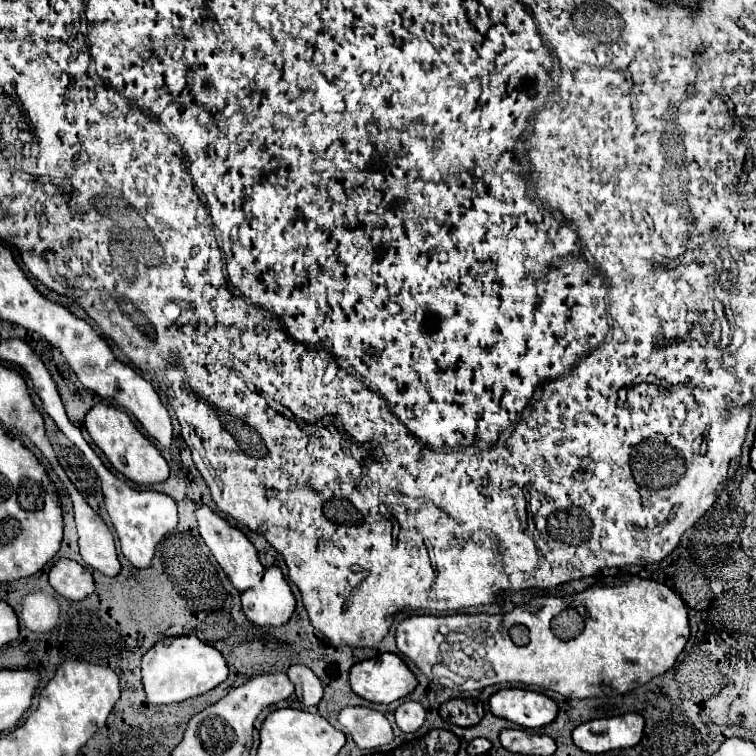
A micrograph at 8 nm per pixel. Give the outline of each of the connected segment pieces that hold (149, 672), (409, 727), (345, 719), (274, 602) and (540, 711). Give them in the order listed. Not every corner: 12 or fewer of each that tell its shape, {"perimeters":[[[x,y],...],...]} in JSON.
{"perimeters":[[[194,634],[142,656],[150,704],[200,696],[228,678],[220,652]],[[414,700],[396,708],[402,732],[416,732],[424,724],[424,708]],[[348,706],[338,722],[358,748],[392,742],[386,716],[374,708]],[[278,566],[242,592],[258,626],[282,626],[296,600]],[[506,688],[490,712],[522,728],[554,722],[558,704],[540,692]]]}

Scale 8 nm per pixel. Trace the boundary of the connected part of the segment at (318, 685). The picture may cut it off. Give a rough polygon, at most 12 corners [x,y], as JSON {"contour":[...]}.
{"contour":[[290,666],[288,678],[304,706],[316,706],[322,682],[308,666]]}

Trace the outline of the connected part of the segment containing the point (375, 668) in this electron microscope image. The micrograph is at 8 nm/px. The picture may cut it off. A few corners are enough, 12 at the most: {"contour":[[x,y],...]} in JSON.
{"contour":[[386,652],[352,666],[350,686],[368,702],[390,704],[418,680]]}

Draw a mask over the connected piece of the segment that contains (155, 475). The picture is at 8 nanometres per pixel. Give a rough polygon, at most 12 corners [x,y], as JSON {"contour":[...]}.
{"contour":[[94,404],[94,444],[136,484],[168,478],[168,462],[130,416]]}

